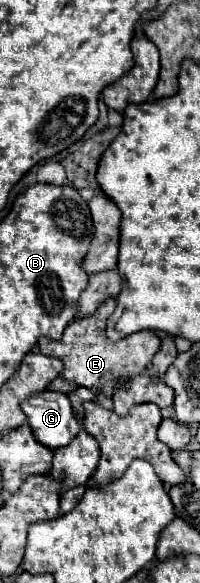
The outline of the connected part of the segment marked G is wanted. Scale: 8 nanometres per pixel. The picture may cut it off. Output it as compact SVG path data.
M42 391L20 403L28 417L28 425L36 439L50 449L68 445L82 429L80 421L72 415L70 399L64 393Z

